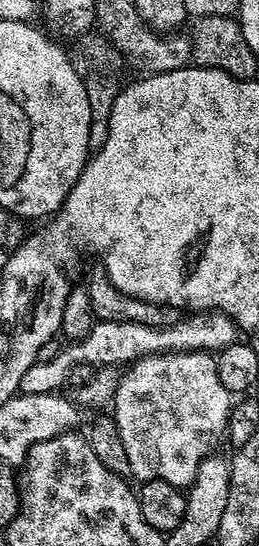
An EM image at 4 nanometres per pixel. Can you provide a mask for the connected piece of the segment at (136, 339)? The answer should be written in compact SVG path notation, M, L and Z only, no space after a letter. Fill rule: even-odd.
M219 311L193 312L182 315L179 322L171 326L149 326L134 320L97 320L93 328L82 340L66 343L47 362L36 360L23 373L20 391L24 394L56 393L66 387L71 370L80 364L90 364L94 370L109 368L113 364L128 366L145 356L160 356L163 352L207 352L216 354L227 346L238 343L239 329L237 323L227 314Z

